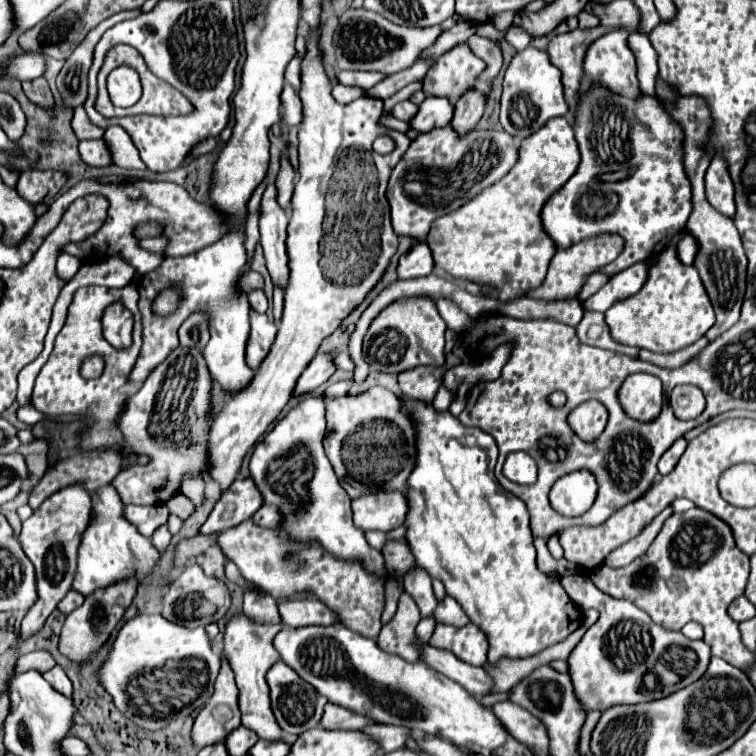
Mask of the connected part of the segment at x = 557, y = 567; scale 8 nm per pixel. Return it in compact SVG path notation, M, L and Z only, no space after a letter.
M533 536L533 544L537 548L537 566L539 570L555 570L555 572L561 572L561 560L555 560L547 546L545 546L545 540L539 538L539 536Z

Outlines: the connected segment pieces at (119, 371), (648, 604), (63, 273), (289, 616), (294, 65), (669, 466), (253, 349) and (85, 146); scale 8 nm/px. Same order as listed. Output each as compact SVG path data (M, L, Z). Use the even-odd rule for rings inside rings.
M135 284L123 286L123 288L103 288L103 286L85 286L79 288L73 296L73 302L69 306L69 314L67 314L67 322L63 326L63 330L59 332L57 340L55 340L55 348L47 360L47 364L41 368L37 380L35 380L35 388L33 388L33 396L31 396L31 404L51 416L61 416L61 414L81 414L87 418L95 418L95 420L115 420L121 413L121 408L127 400L127 396L123 396L119 392L119 388L127 382L127 376L131 372L131 368L135 366L135 360L139 356L141 350L141 312L137 308L139 302L139 292ZM113 302L121 302L127 310L132 312L134 318L133 327L133 344L131 348L125 350L115 350L105 338L103 338L103 330L101 330L101 318L103 312L109 304ZM99 354L105 360L105 370L99 378L95 380L85 380L79 370L85 358Z
M691 508L683 514L673 514L671 518L665 520L659 536L653 540L651 548L643 556L639 556L637 560L623 568L609 568L607 564L601 564L589 572L589 578L601 592L609 594L611 598L633 602L635 606L645 610L655 624L661 624L669 630L681 630L687 622L699 622L705 628L705 642L711 646L713 656L719 656L741 670L753 664L755 652L747 650L741 644L739 624L731 620L727 614L729 604L735 598L739 598L745 590L749 578L749 556L735 546L731 528L717 516L701 508Z
M59 254L59 258L57 258L57 274L59 274L59 278L71 280L77 274L81 264L83 262L79 262L79 258L75 258L71 254Z
M305 598L305 600L289 600L279 604L279 614L281 622L291 628L299 626L329 626L329 624L339 624L335 614L319 600L315 598Z
M298 53L290 61L285 70L285 79L289 83L294 83L294 89L299 94L301 90L301 70L300 70L301 59Z
M679 438L663 456L661 456L661 460L659 460L659 472L665 476L665 474L669 474L673 468L675 468L675 464L679 462L679 458L681 458L681 454L685 452L685 448L687 448L687 442L685 442L685 438Z
M251 312L251 336L247 342L247 364L249 364L249 368L253 368L253 370L259 368L259 364L265 360L265 356L271 350L275 334L277 334L275 324L269 322L267 316Z
M81 140L79 142L79 154L85 164L105 168L111 166L111 152L107 150L107 144L101 140Z

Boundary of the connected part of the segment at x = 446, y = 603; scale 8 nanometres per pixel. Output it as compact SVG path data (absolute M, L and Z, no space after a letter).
M445 596L439 602L439 606L435 610L435 620L443 622L443 624L451 624L451 626L465 626L465 624L469 624L467 614L461 610L461 606L451 596Z

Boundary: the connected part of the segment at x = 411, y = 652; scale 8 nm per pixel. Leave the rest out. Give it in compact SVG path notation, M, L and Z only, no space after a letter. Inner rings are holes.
M403 592L393 620L382 626L380 630L377 645L385 652L401 656L407 662L419 660L413 640L415 640L415 628L420 620L421 614L415 601L407 592Z

